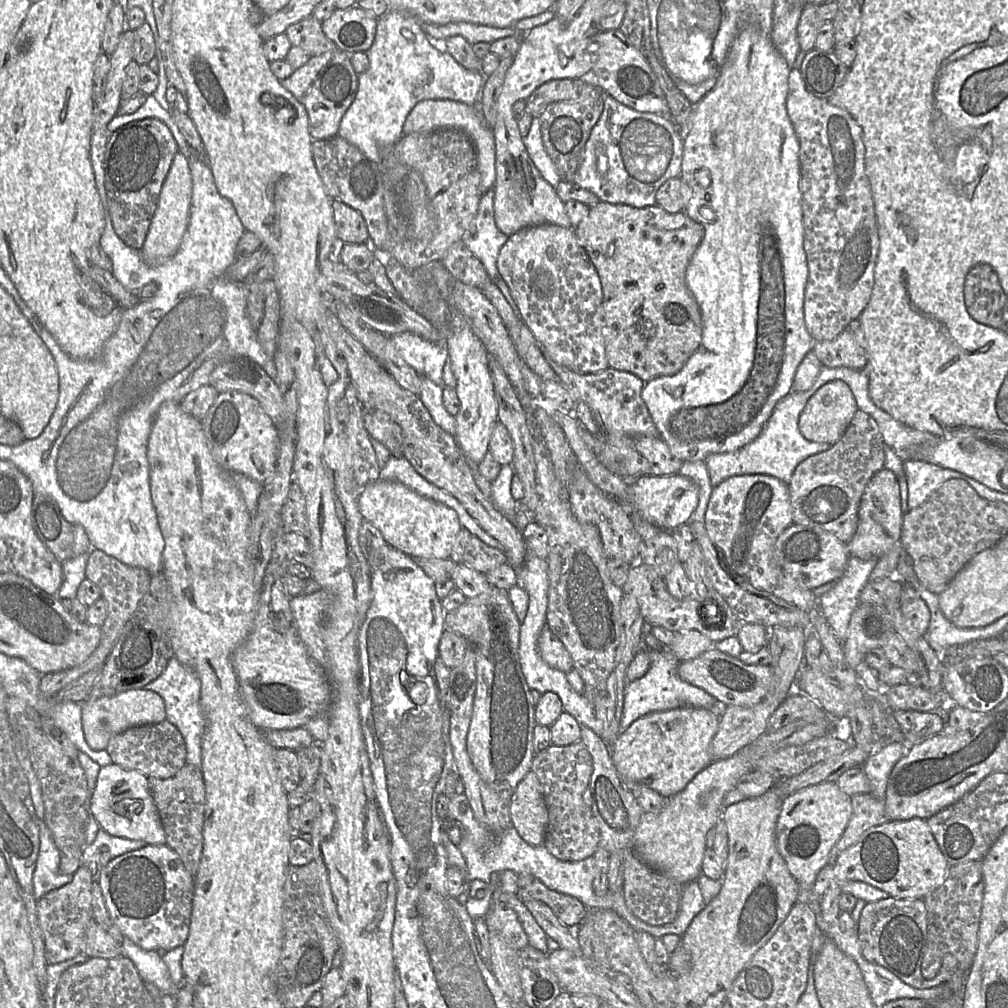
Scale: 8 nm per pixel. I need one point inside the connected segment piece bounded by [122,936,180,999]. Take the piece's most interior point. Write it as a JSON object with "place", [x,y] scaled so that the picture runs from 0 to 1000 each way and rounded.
{"place":[148,955]}

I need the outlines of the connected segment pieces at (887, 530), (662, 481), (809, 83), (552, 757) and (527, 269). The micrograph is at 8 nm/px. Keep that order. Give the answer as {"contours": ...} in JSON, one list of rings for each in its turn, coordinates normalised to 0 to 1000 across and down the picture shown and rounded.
{"contours":[[[[875,464],[862,477],[855,492],[851,505],[850,526],[840,539],[842,551],[855,556],[871,556],[893,537],[896,513],[891,476],[884,466]]],[[[674,469],[665,472],[635,472],[624,480],[629,506],[642,518],[660,526],[667,526],[686,516],[692,501],[692,483]]],[[[807,48],[793,66],[800,89],[806,94],[821,98],[837,80],[841,68],[825,51]]],[[[576,734],[563,740],[547,739],[531,748],[527,765],[534,771],[544,804],[544,816],[540,831],[542,841],[550,850],[559,854],[576,854],[588,849],[594,839],[595,822],[587,802],[582,800],[577,792],[578,786],[585,780],[588,766],[587,750],[582,740]]],[[[538,222],[518,227],[498,244],[493,268],[512,300],[518,317],[552,360],[572,370],[591,370],[604,364],[597,331],[598,291],[592,269],[573,239],[570,226]]]]}

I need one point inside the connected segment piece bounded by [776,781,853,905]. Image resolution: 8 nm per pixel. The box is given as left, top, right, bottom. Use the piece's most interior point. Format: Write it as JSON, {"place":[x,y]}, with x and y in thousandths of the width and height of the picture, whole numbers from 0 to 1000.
{"place":[806,813]}

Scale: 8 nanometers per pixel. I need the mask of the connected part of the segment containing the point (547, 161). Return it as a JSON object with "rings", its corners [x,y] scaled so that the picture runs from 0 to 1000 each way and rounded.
{"rings":[[[529,116],[526,129],[523,135],[519,137],[519,142],[525,156],[536,171],[537,175],[550,188],[552,188],[557,178],[548,159],[541,150],[537,135],[537,125],[535,117]]]}

